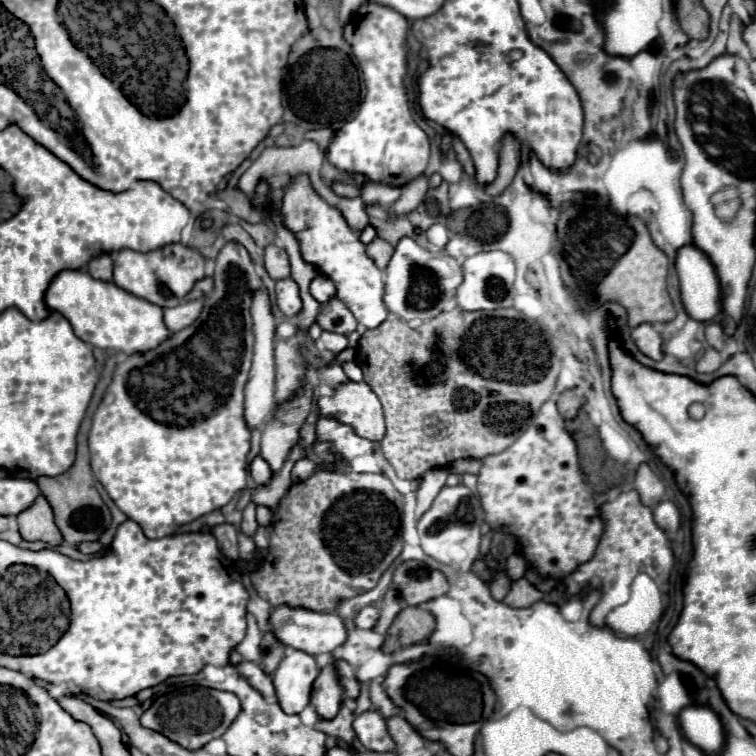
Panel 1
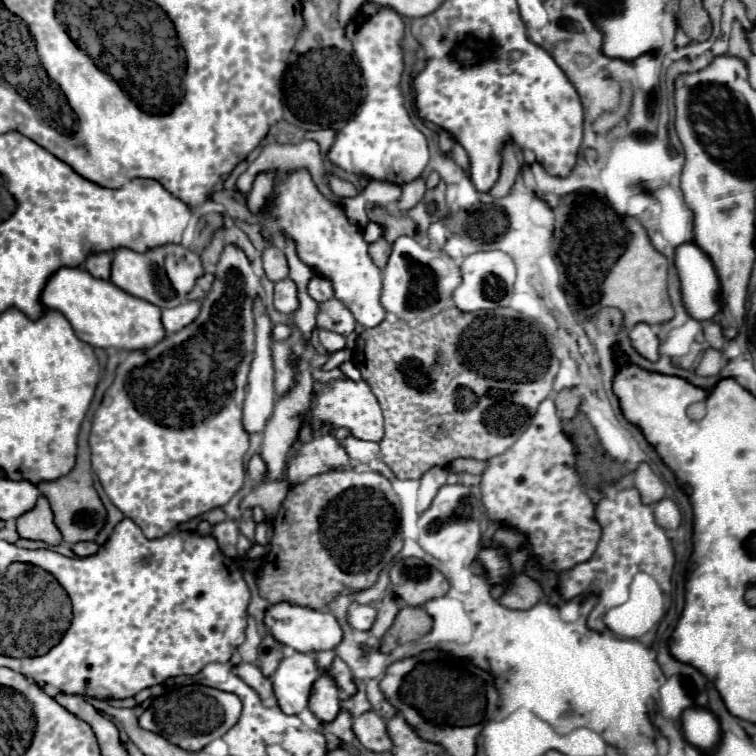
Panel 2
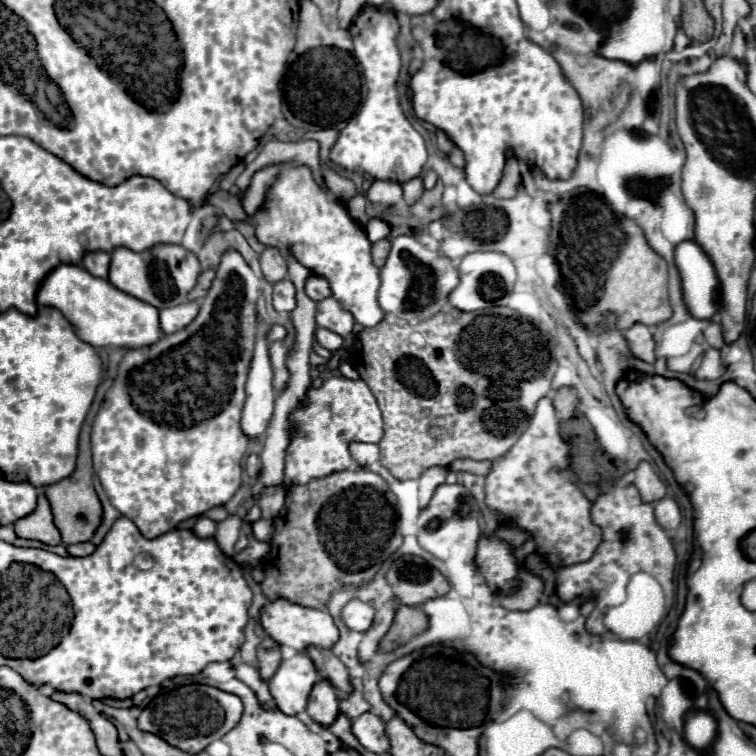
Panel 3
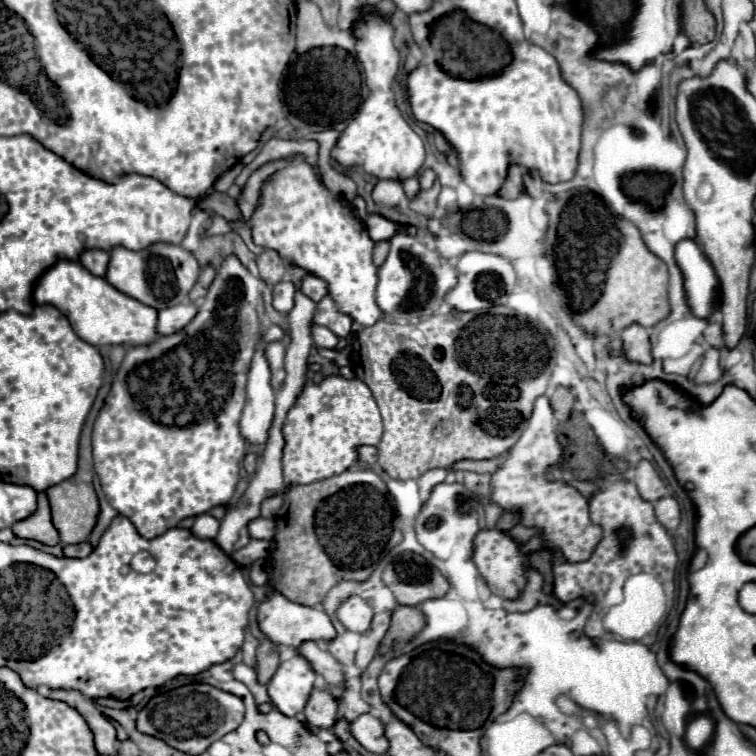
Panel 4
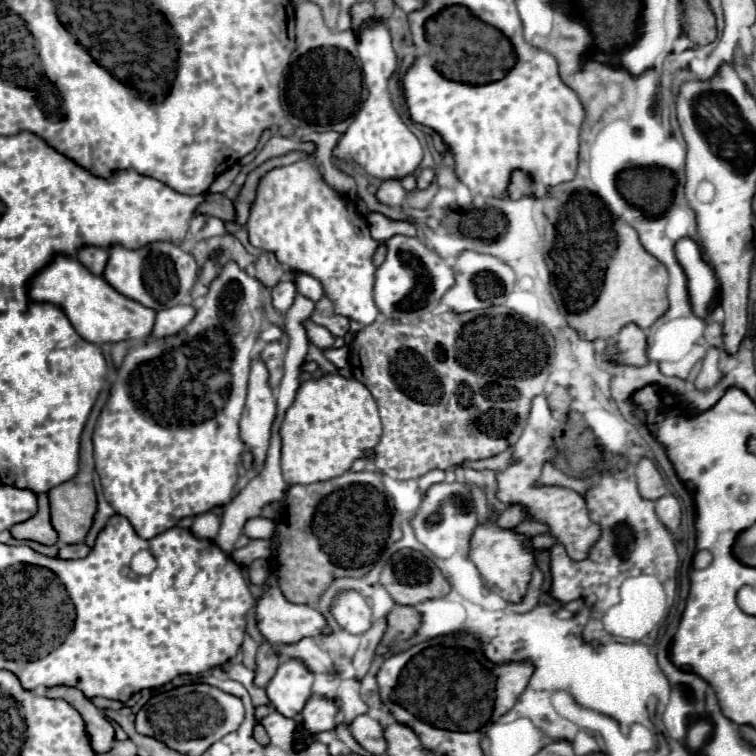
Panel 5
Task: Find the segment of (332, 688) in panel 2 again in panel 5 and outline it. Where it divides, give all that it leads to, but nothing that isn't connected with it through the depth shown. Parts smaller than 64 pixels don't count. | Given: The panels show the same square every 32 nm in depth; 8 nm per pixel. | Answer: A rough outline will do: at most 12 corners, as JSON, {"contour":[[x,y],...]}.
{"contour":[[314,694],[302,710],[296,746],[304,732],[332,730],[338,706]]}

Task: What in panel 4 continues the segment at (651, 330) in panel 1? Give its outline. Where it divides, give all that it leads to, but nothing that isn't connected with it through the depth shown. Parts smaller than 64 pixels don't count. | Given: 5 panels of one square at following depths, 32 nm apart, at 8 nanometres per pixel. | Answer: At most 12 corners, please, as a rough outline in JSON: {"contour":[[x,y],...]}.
{"contour":[[640,324],[620,332],[628,360],[652,364],[650,336]]}

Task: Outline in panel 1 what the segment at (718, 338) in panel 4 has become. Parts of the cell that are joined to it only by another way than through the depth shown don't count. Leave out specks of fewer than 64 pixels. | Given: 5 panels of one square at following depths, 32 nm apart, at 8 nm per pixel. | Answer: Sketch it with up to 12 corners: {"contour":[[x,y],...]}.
{"contour":[[716,322],[706,324],[706,342],[724,348],[724,332]]}

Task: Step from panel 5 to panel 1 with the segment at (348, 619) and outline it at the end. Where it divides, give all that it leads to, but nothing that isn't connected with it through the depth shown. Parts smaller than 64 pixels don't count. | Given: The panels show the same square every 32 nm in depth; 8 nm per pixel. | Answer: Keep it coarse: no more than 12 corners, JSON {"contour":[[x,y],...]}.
{"contour":[[366,606],[356,616],[358,628],[374,628],[380,618],[376,606]]}

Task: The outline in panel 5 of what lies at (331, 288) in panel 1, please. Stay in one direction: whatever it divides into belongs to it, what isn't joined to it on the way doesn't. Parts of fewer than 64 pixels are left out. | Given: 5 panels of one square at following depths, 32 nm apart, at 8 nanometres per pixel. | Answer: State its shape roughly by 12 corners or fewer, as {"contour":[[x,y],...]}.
{"contour":[[292,274],[298,292],[318,302],[322,284],[308,274]]}

